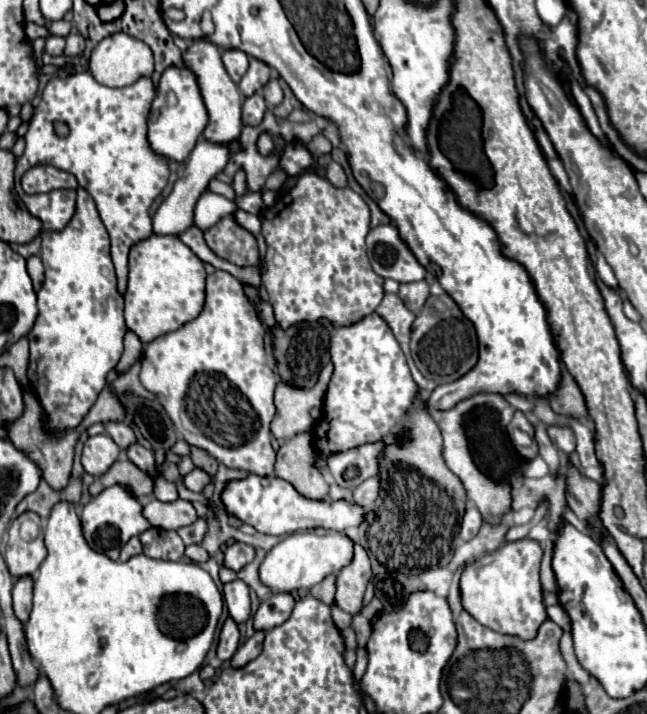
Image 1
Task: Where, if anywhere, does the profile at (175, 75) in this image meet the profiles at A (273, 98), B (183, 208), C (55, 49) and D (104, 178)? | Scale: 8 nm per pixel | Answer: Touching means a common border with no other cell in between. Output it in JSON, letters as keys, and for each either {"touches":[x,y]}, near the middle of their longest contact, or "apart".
{"A":"apart","B":{"touches":[190,151]},"C":"apart","D":{"touches":[146,131]}}

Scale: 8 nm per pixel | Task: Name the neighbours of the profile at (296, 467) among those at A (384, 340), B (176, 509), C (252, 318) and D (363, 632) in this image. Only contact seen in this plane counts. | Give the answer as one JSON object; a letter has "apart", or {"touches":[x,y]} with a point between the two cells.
{"A":{"touches":[316,454]},"B":"apart","C":{"touches":[274,463]},"D":"apart"}

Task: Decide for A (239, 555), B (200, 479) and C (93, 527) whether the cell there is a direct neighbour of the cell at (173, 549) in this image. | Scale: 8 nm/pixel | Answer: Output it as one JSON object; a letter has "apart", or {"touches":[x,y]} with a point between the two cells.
{"A":"apart","B":"apart","C":{"touches":[145,531]}}

